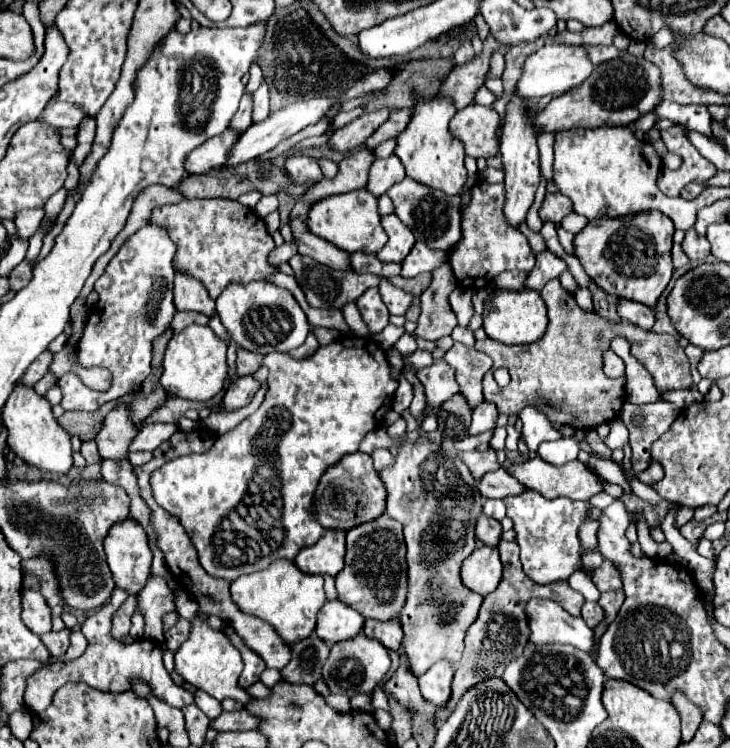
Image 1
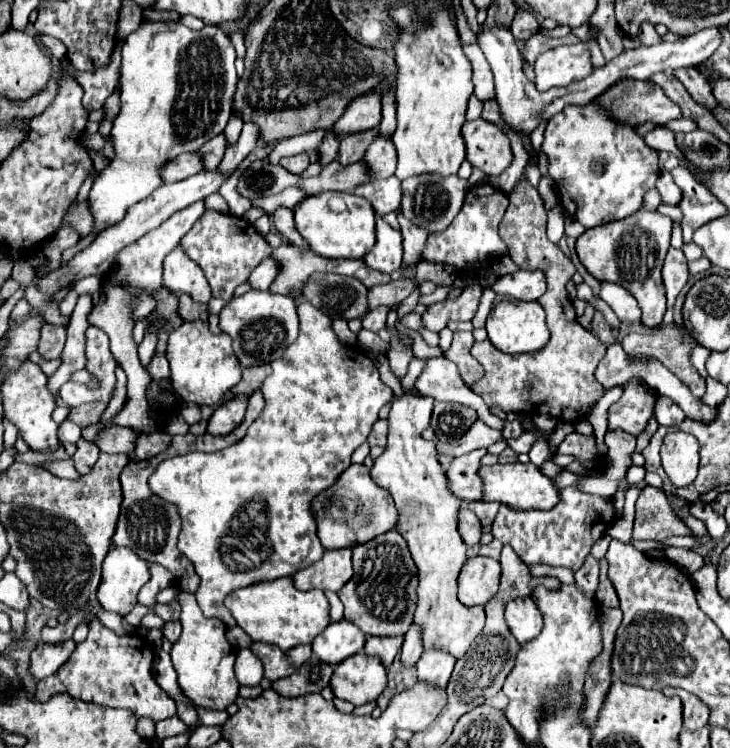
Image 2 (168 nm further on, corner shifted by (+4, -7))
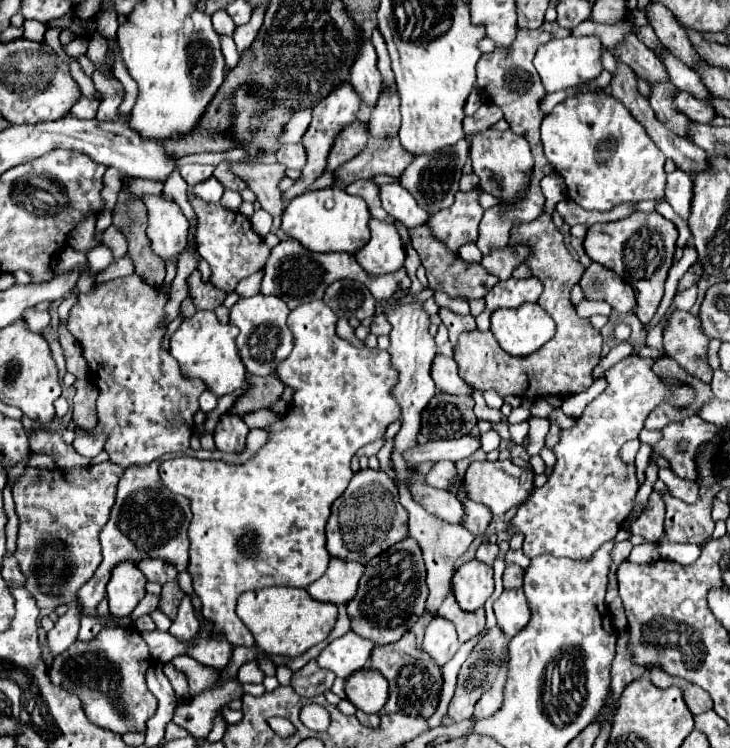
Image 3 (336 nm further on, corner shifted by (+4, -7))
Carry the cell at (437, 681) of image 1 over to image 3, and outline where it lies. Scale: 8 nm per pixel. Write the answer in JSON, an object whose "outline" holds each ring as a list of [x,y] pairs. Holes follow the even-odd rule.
{"outline":[[[433,617],[429,627],[425,629],[423,651],[435,661],[437,667],[443,667],[447,661],[453,659],[457,649],[459,649],[459,641],[451,621],[443,617]]]}

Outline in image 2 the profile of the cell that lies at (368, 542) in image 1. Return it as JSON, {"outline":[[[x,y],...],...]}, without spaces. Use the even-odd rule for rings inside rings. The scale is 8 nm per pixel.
{"outline":[[[397,531],[383,533],[369,543],[353,547],[355,575],[339,591],[345,605],[345,619],[357,625],[365,635],[395,637],[405,635],[413,623],[417,607],[417,567],[411,559],[409,547]]]}

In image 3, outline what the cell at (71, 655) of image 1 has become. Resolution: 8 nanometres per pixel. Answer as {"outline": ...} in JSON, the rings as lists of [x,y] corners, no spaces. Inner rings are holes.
{"outline":[[[71,603],[69,611],[63,617],[59,617],[55,627],[47,633],[47,647],[51,649],[53,657],[61,655],[65,649],[69,649],[77,641],[79,619],[81,619],[81,609],[75,603]]]}

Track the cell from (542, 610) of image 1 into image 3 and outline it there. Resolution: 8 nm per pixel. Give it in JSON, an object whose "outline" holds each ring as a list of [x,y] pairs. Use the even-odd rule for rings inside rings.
{"outline":[[[523,589],[503,591],[501,597],[495,601],[493,609],[495,609],[495,617],[497,617],[499,627],[509,637],[515,637],[531,621],[531,609],[529,609],[529,603],[525,599]]]}

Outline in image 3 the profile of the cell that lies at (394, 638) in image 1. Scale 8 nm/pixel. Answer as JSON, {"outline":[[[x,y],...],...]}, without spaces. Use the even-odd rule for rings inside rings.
{"outline":[[[407,631],[399,641],[389,645],[375,645],[369,657],[369,667],[377,669],[389,683],[389,701],[379,711],[379,715],[403,711],[411,715],[431,717],[435,713],[439,693],[441,693],[441,669],[435,667],[431,657],[415,647],[415,635]]]}

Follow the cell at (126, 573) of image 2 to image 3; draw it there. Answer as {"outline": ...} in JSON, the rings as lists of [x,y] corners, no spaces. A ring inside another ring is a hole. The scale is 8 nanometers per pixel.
{"outline":[[[133,561],[117,563],[111,569],[111,579],[107,583],[109,613],[117,617],[127,617],[145,597],[147,579]]]}

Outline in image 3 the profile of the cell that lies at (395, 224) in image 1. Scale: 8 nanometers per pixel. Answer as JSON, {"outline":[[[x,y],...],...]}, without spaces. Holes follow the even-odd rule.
{"outline":[[[371,219],[369,229],[371,241],[359,253],[355,253],[359,265],[373,275],[385,275],[401,269],[405,261],[405,249],[395,225],[391,221]]]}

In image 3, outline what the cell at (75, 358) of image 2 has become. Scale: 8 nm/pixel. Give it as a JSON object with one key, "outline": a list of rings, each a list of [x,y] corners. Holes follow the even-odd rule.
{"outline":[[[125,254],[119,260],[113,262],[105,270],[96,275],[95,282],[105,282],[118,277],[128,276],[134,273],[134,265],[131,259]]]}

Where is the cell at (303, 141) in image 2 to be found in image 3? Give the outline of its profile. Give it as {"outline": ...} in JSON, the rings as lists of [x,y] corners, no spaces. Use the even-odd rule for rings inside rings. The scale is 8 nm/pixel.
{"outline":[[[231,162],[231,169],[235,175],[247,181],[267,213],[271,213],[273,217],[281,217],[281,213],[285,211],[285,203],[283,191],[278,189],[278,184],[285,176],[285,166],[278,162],[272,165]]]}

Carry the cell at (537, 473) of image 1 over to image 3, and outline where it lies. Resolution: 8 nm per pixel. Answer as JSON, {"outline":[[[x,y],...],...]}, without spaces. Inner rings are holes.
{"outline":[[[511,459],[505,461],[473,461],[465,473],[465,485],[467,485],[467,497],[479,503],[485,503],[493,515],[503,515],[513,507],[525,505],[535,489],[533,485],[533,471],[527,467],[515,465]]]}

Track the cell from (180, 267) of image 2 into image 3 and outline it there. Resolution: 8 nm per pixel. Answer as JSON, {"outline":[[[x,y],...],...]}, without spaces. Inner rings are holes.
{"outline":[[[161,195],[145,197],[145,207],[149,211],[147,237],[153,253],[161,257],[165,265],[177,263],[187,247],[189,221],[175,201],[167,201]]]}

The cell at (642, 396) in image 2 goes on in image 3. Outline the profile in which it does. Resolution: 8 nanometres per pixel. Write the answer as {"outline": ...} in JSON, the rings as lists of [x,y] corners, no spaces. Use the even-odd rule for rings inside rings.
{"outline":[[[633,353],[607,369],[605,377],[609,387],[587,405],[573,429],[563,429],[561,441],[555,445],[557,463],[549,481],[531,493],[531,501],[523,505],[507,525],[509,537],[515,533],[523,535],[523,553],[529,559],[545,553],[553,557],[587,559],[617,535],[639,489],[635,465],[625,465],[619,459],[619,447],[639,437],[647,415],[663,397],[673,397],[679,407],[693,399],[693,389],[687,385],[663,385],[651,369],[653,363],[653,359]]]}

